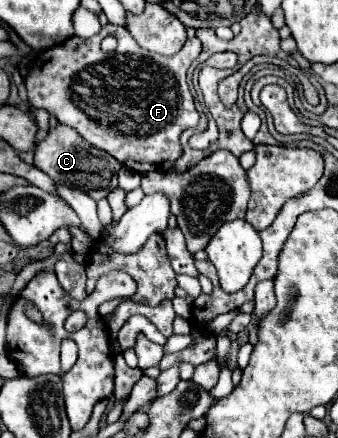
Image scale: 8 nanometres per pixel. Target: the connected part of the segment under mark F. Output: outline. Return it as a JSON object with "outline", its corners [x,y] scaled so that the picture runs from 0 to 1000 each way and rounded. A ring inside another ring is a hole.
{"outline":[[[320,55],[314,64],[302,64],[296,78],[260,91],[213,82],[189,100],[130,114],[118,123],[118,151],[101,151],[71,183],[83,205],[83,233],[101,247],[142,251],[178,274],[178,283],[213,288],[249,320],[260,320],[284,338],[314,342],[361,379],[408,397],[456,388],[462,379],[497,388],[515,374],[515,365],[538,352],[527,324],[533,306],[550,292],[580,292],[592,279],[592,260],[574,242],[574,224],[550,192],[550,160],[586,132],[586,123],[592,123],[586,87],[556,87],[533,119],[509,128],[479,128],[479,123],[432,119],[420,105],[408,105],[408,96],[391,87],[391,78],[373,64]],[[320,78],[343,78],[349,87],[349,110],[337,114],[337,123],[314,123],[296,114],[296,96]]]}

